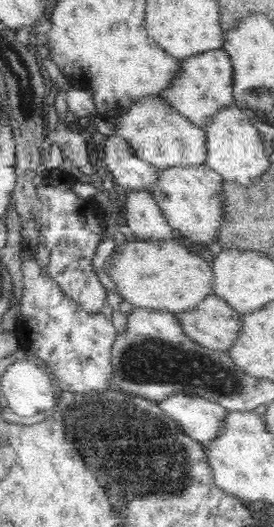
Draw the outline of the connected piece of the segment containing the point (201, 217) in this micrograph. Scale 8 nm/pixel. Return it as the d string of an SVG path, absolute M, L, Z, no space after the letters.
M206 164L198 167L160 170L160 182L153 199L162 209L168 224L181 231L194 243L218 243L220 232L227 223L227 205L224 176Z

